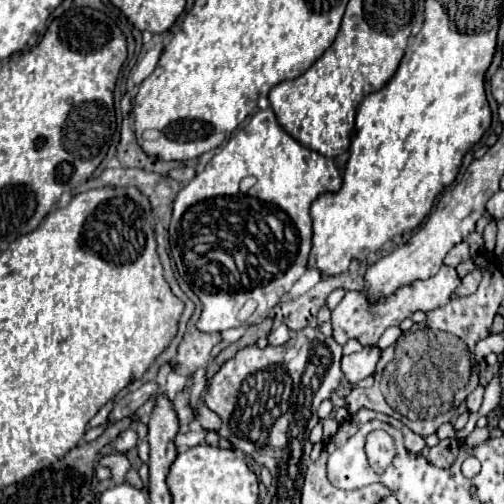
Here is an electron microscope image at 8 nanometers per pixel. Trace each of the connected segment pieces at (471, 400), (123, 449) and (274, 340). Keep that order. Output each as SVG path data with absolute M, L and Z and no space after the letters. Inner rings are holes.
M479 385L479 387L477 387L477 389L467 397L467 409L469 409L471 413L475 413L475 411L481 407L483 393L485 393L485 387L483 387L483 385Z
M133 429L123 431L123 433L115 439L115 449L117 449L119 453L127 453L127 451L133 449L133 447L137 447L137 433L135 433Z
M277 323L275 327L273 327L273 331L269 333L269 337L267 337L267 341L271 343L271 345L285 345L287 341L289 341L289 327L287 325L283 325L283 323Z

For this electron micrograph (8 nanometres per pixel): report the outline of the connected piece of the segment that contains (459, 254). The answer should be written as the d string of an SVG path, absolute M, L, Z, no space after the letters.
M463 241L463 243L459 243L459 245L455 245L449 253L447 253L447 257L445 257L445 265L449 265L449 267L457 267L461 261L465 261L465 259L469 259L469 245Z

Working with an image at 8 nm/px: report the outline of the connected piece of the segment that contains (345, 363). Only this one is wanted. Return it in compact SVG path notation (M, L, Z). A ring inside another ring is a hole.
M365 345L359 353L345 355L341 359L341 369L349 383L359 383L361 379L375 373L375 365L381 359L381 349L377 345Z

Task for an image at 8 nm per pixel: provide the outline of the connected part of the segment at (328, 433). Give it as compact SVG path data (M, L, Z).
M329 417L329 419L323 419L321 421L323 423L323 441L329 441L335 433L337 433L337 429L339 429L339 421L337 419L333 419L333 417Z

